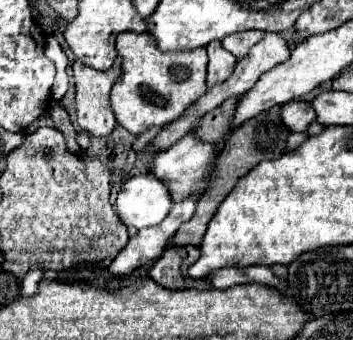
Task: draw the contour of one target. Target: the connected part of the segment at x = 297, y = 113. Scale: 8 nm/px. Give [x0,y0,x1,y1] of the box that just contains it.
[281,100,315,132]

